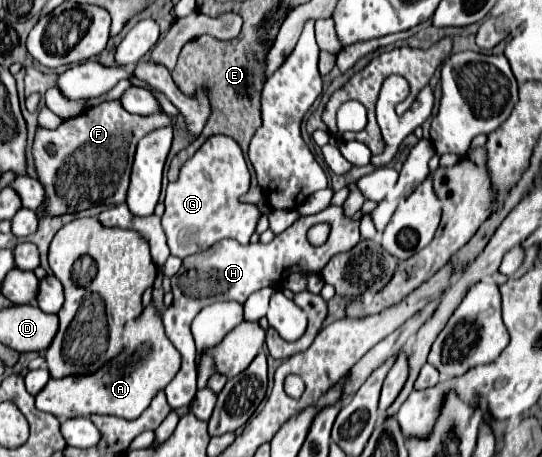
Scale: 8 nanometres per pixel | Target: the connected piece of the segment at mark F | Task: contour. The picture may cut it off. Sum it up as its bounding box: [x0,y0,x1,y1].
[34,100,174,216]

